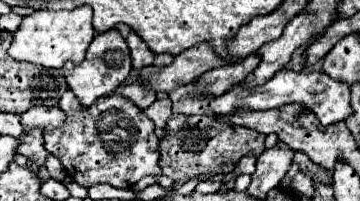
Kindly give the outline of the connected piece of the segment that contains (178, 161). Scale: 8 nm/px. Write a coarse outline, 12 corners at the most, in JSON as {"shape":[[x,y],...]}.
{"shape":[[176,115],[160,141],[174,183],[264,151],[264,135]]}

